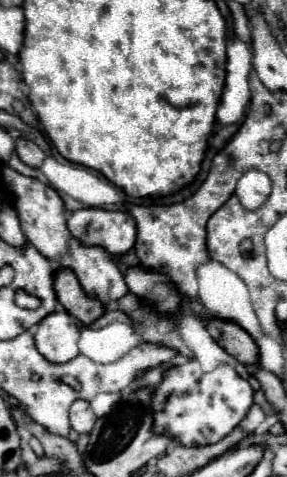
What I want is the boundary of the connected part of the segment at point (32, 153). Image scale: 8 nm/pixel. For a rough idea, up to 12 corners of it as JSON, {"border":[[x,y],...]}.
{"border":[[16,141],[20,161],[40,169],[46,153],[36,143]]}

